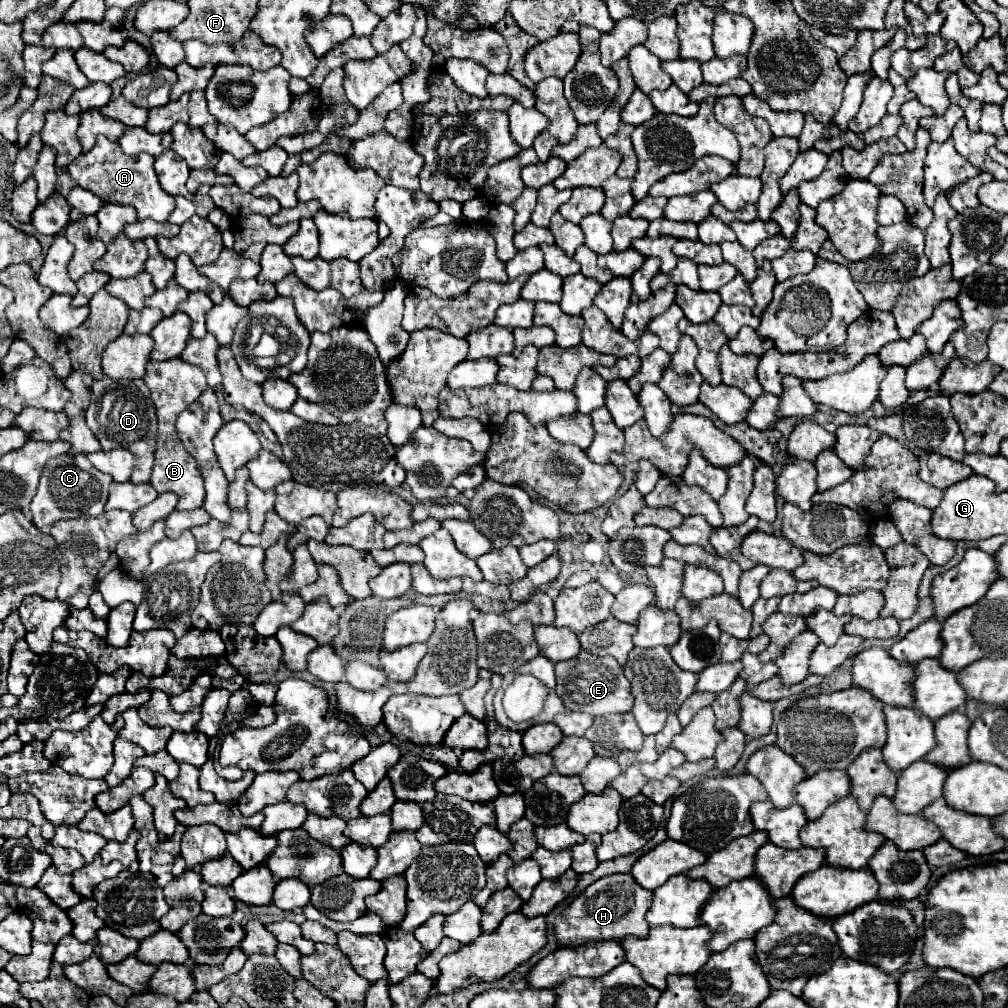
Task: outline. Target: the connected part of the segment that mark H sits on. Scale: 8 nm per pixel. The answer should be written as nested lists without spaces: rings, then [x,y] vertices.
[[[612,874],[596,880],[580,892],[554,920],[554,934],[560,946],[580,946],[596,940],[622,940],[624,936],[648,936],[648,922],[644,914],[652,904],[652,892],[636,884],[630,874]]]

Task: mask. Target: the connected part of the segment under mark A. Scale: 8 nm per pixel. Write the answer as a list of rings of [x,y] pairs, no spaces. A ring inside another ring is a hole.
[[[98,136],[92,150],[82,152],[76,156],[68,170],[72,178],[86,190],[100,196],[102,202],[118,202],[118,204],[130,204],[136,208],[138,218],[152,218],[156,222],[166,222],[170,212],[174,210],[174,198],[168,196],[160,184],[158,176],[154,172],[154,158],[148,154],[136,154],[136,156],[124,156],[118,142],[110,142],[106,136]]]

